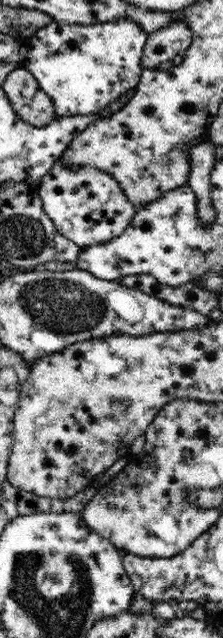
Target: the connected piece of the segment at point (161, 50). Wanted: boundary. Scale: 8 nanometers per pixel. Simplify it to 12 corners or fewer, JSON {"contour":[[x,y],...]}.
{"contour":[[183,18],[148,34],[144,69],[169,65],[191,46]]}

